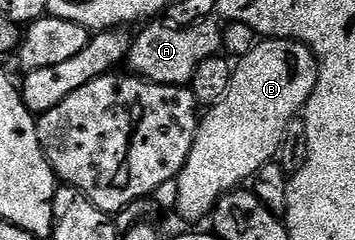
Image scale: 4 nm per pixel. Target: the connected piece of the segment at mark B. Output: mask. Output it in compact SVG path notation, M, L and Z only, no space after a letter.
M265 37L248 53L236 60L227 93L209 111L200 116L197 136L191 145L191 153L175 180L177 187L177 211L185 219L201 219L210 214L217 200L228 191L238 190L244 181L252 180L263 165L278 158L283 133L287 125L304 112L305 103L317 88L317 59L308 47L293 39Z

